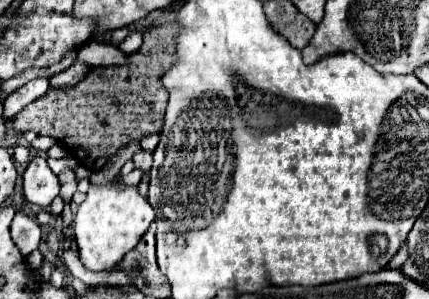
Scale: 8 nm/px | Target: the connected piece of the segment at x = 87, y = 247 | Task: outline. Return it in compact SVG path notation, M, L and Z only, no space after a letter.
M90 185L86 201L78 207L72 223L72 235L78 243L80 261L90 271L108 271L118 265L128 251L132 251L148 225L154 221L154 209L136 187Z

